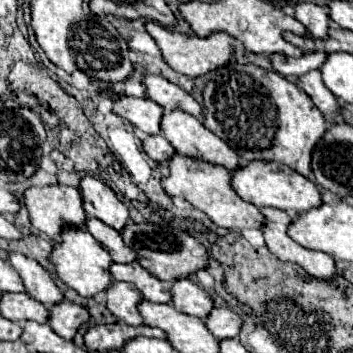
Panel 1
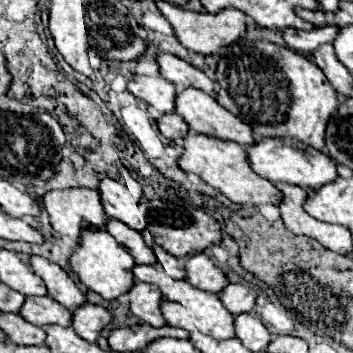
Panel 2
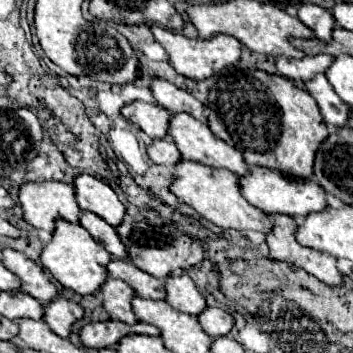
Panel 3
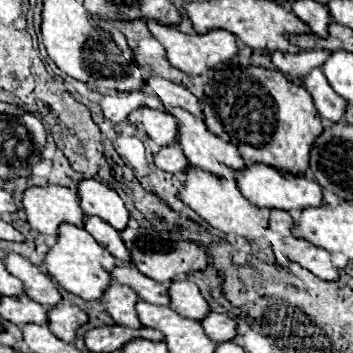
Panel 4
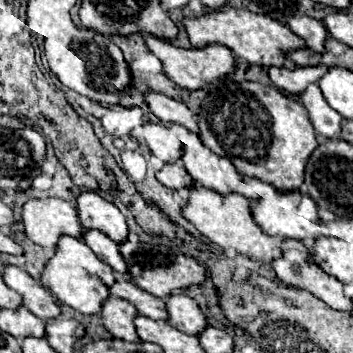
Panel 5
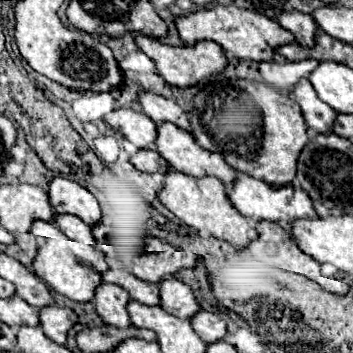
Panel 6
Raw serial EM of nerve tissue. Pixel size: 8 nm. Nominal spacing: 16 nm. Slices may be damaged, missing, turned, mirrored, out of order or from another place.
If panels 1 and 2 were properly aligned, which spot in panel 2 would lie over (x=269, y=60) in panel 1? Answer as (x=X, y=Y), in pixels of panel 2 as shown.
(x=279, y=34)

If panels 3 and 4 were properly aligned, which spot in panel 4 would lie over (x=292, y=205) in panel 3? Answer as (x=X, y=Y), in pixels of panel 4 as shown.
(x=286, y=199)

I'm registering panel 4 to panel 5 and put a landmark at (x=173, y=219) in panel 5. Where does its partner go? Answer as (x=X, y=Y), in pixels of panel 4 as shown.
(x=172, y=204)

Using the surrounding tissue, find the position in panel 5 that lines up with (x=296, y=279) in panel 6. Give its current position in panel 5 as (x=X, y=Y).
(x=302, y=297)

